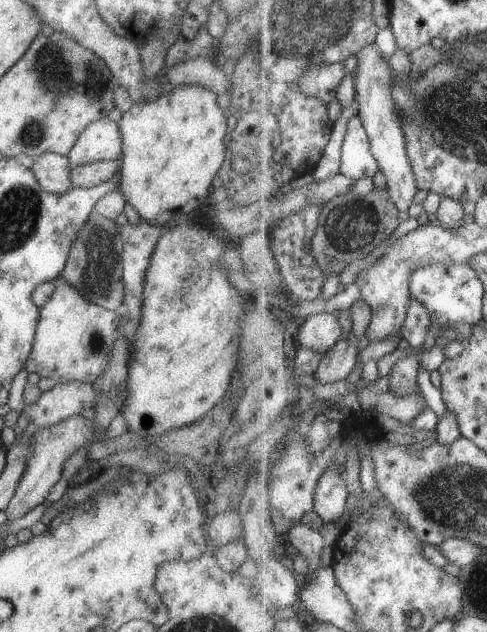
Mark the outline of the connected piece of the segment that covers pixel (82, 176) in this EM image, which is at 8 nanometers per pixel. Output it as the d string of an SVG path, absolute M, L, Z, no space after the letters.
M114 160L93 161L70 169L70 181L73 187L88 189L104 183L118 172L119 163Z

